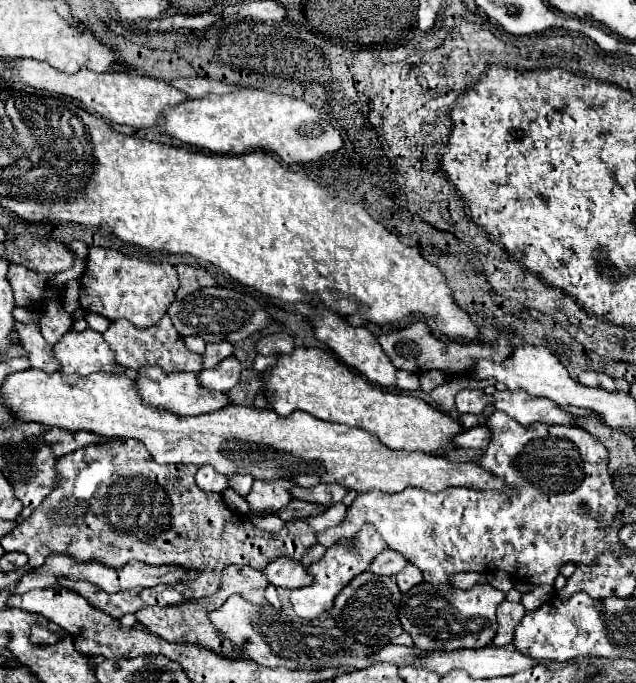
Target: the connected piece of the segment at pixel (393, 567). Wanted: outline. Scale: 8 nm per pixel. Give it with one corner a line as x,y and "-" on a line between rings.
385,549
383,555
377,555
369,567
369,571
373,571
373,575
397,575
399,571
403,571
403,567
407,567
409,561
403,559
401,553
393,551
393,549

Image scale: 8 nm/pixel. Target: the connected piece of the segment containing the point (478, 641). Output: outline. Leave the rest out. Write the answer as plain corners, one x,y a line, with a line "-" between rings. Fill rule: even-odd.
419,583
403,593
401,599
401,625
413,637
419,651
455,651
455,649
479,649
491,645
497,619
495,609
505,601
505,593
489,583
477,583
471,589
457,589
453,585
437,587
433,583

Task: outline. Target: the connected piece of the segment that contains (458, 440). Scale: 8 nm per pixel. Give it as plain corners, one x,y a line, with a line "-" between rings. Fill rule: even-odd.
479,425
473,429
467,429
463,433
459,433
453,441
457,447
471,447
471,449
483,449
485,445
489,445
491,439
491,431
489,425

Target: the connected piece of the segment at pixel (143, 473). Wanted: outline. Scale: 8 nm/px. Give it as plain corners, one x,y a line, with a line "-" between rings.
113,439
101,445
89,445
73,455
63,455
57,461
59,471
59,485
51,491
51,495
31,513
29,519
19,523
9,535
1,539
1,547
5,551
21,551
29,557
29,567
37,569
45,563
45,559
53,553
73,555
77,561
99,559
109,567
123,567
129,561
143,561
147,565
179,565
185,569
199,571
195,581
183,581
187,591
177,591
169,585
157,585
153,589
131,589
125,593
109,595
97,589
93,583
77,583
69,579
61,579
61,587
73,589
75,593
83,595
93,607
115,615
117,619
125,613
137,613
147,605
177,605
193,599
207,597
221,587
221,571
229,565
249,565
253,569
263,569
265,563
271,563
279,557
301,559
303,553
317,543
315,535
309,531
309,523
301,519
291,519
285,527
277,533
261,531
253,525
249,517
237,517
221,499
219,493
207,493
197,487
195,473
197,467
193,465
159,465
153,461
145,445
133,439

